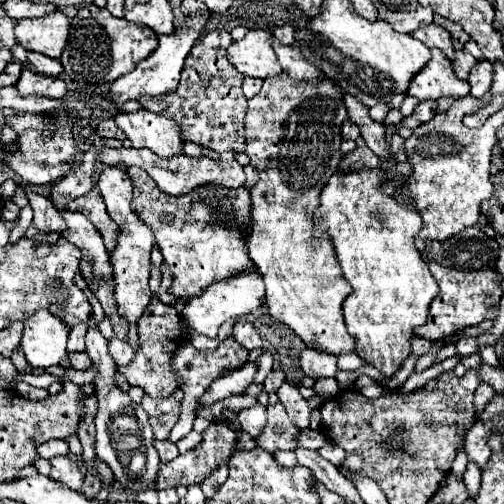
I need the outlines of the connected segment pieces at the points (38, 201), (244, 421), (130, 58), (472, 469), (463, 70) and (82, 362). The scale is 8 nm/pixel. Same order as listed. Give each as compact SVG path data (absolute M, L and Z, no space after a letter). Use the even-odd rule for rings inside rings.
M20 185L26 193L28 193L28 199L30 199L30 205L34 209L34 219L32 219L32 225L38 229L38 231L44 231L44 233L58 233L58 237L64 237L64 229L66 229L66 223L62 221L60 213L56 213L52 201L48 201L46 197L30 191L28 185Z
M254 405L250 409L242 409L238 413L238 421L240 421L240 429L246 431L252 437L258 437L258 433L262 433L264 425L266 425L266 407L262 405Z
M90 5L80 9L70 21L70 37L60 57L62 69L76 83L106 85L120 75L130 73L138 61L146 59L156 49L156 41L156 33L148 31L148 27L112 17L106 9Z
M468 463L466 471L464 471L464 483L470 491L470 497L474 497L476 491L480 489L480 473L482 473L482 469L476 463Z
M456 51L454 53L454 59L452 59L452 67L454 73L460 77L460 79L468 79L468 71L472 69L472 65L476 63L476 59L466 53L466 51Z
M68 353L68 363L70 363L70 367L76 369L76 371L86 371L86 369L90 369L88 355L84 355L84 353Z

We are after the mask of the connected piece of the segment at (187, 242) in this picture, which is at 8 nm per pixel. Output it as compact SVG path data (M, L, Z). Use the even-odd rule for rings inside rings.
M128 167L128 175L134 183L134 199L132 199L132 211L136 211L136 215L148 223L148 227L152 229L158 247L162 249L164 255L164 263L170 267L172 271L172 287L170 293L178 299L192 299L202 295L202 291L208 289L208 285L222 281L226 277L230 277L234 271L242 271L242 269L250 269L252 261L248 259L248 251L246 251L246 243L244 239L240 239L240 227L244 225L236 225L236 223L248 223L250 213L252 213L252 201L250 201L250 191L224 191L224 187L198 187L196 191L188 193L188 195L180 195L180 197L170 197L164 195L156 183L152 183L152 179L148 179L148 173L138 169L138 167Z

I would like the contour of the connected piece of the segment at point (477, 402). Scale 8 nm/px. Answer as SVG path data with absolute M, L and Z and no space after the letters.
M480 383L478 389L476 389L476 393L474 393L474 407L476 407L476 411L482 411L484 405L486 405L492 397L494 397L494 389L492 389L492 385L488 385L488 383Z

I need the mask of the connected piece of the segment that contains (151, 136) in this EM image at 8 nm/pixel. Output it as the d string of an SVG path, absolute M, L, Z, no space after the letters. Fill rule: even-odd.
M144 109L136 113L118 113L114 121L126 133L134 147L146 147L166 159L184 155L182 131L168 117Z

